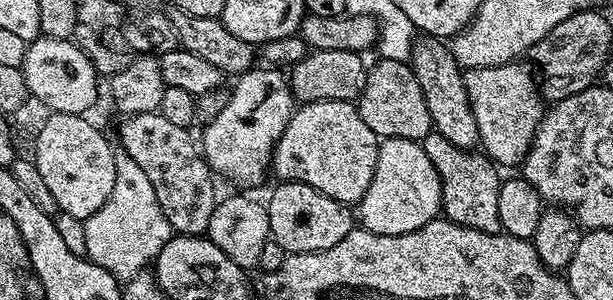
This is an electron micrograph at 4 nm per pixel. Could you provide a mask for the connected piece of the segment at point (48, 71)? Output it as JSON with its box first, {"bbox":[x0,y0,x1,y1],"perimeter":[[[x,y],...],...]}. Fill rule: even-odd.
{"bbox":[22,36,102,116],"perimeter":[[[39,36],[31,41],[24,55],[22,65],[24,81],[28,87],[28,95],[33,101],[41,100],[48,107],[49,113],[61,112],[84,116],[96,104],[96,95],[102,92],[102,80],[97,68],[92,64],[75,39],[63,40]]]}

